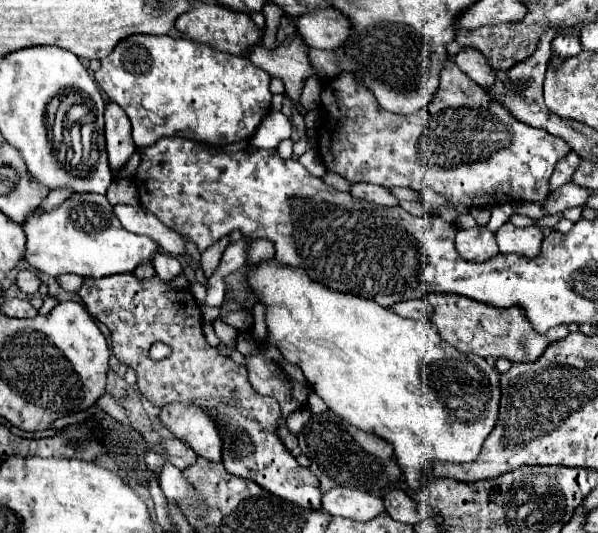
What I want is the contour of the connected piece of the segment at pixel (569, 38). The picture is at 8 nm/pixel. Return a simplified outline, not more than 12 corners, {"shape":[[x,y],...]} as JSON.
{"shape":[[558,33],[552,41],[554,59],[582,51],[578,35]]}

